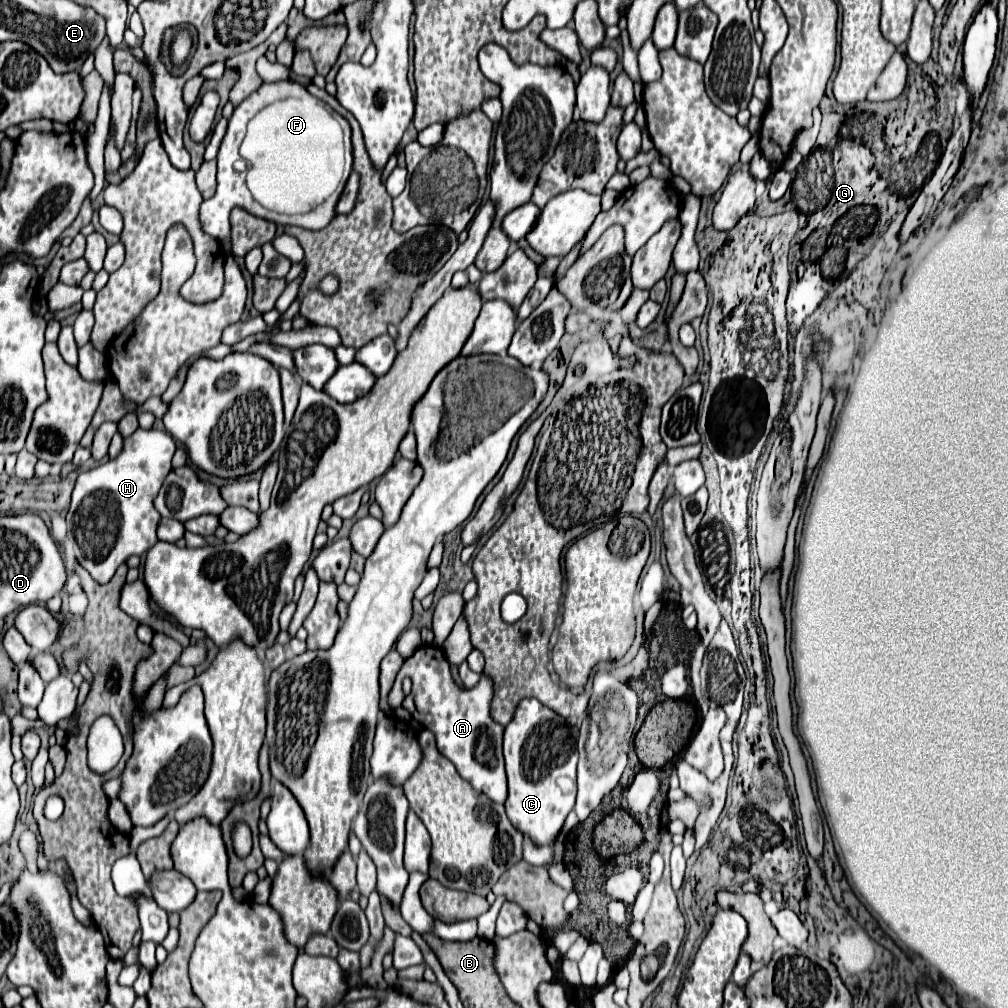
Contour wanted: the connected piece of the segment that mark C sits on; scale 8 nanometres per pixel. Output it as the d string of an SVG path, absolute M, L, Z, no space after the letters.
M536 698L522 700L516 708L514 720L504 730L504 760L508 774L508 798L506 798L506 814L516 830L526 834L536 846L552 846L558 838L566 816L574 808L576 800L576 750L578 730L568 726L568 722L558 716L554 710L540 704Z

